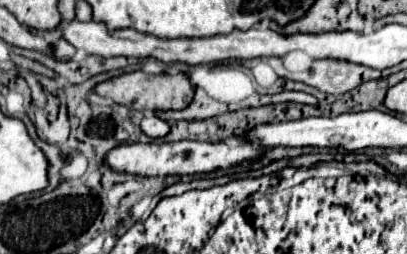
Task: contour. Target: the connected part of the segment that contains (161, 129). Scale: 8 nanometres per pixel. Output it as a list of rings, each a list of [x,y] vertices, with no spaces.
[[[145,116],[143,118],[143,122],[141,122],[141,130],[149,136],[149,138],[165,138],[169,132],[171,132],[171,126],[165,122],[165,120],[161,120],[161,118],[157,118],[157,116]]]

